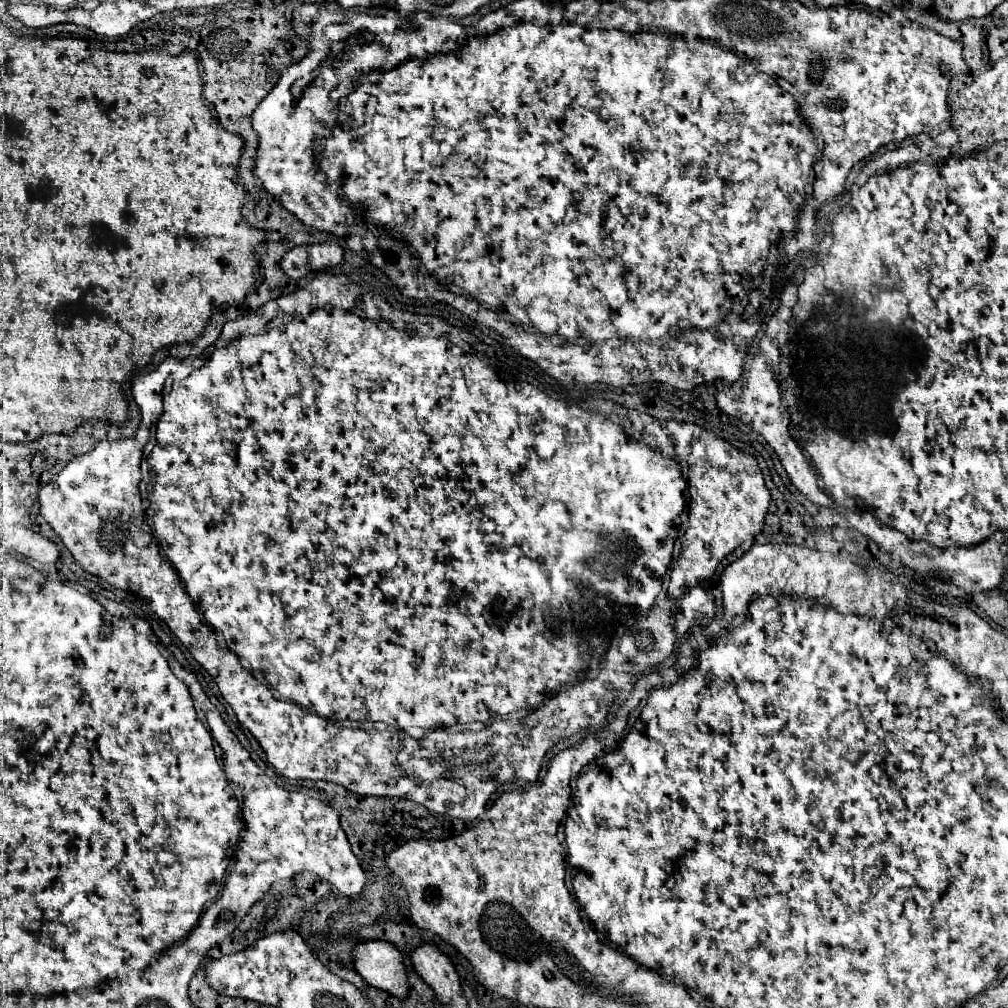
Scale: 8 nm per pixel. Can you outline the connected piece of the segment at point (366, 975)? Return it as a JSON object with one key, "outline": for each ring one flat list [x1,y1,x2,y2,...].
{"outline":[[384,940,362,942,354,948,354,968,374,988,380,988,400,1000,408,998,408,974,402,954]]}

